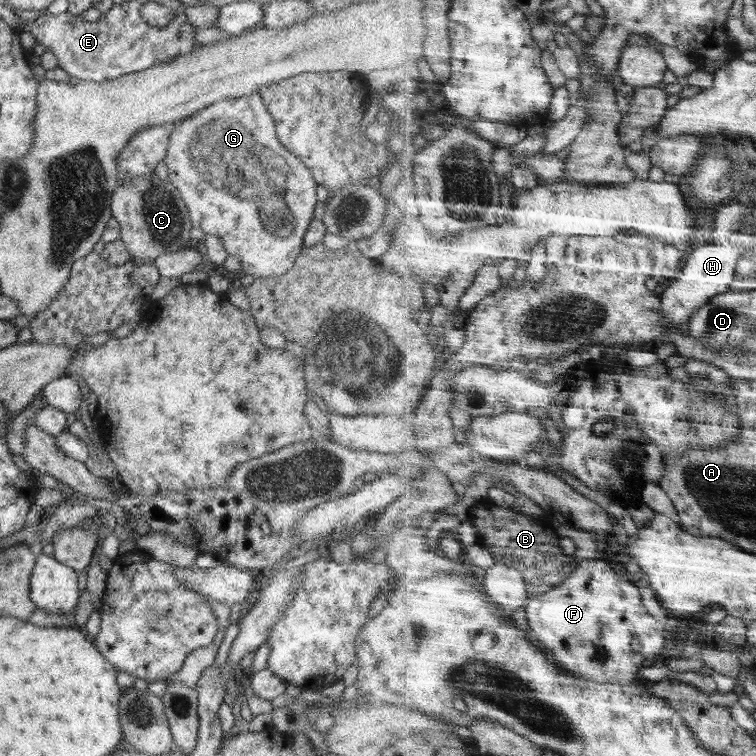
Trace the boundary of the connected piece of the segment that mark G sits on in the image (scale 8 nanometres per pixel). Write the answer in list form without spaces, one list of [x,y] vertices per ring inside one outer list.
[[[259,91],[248,96],[241,96],[231,99],[224,99],[214,104],[200,109],[198,113],[191,117],[186,117],[176,124],[176,130],[170,136],[168,150],[164,156],[170,182],[174,185],[182,201],[185,203],[189,212],[190,221],[194,228],[200,228],[204,233],[220,237],[223,247],[228,255],[239,257],[242,261],[242,270],[249,276],[256,277],[279,277],[290,271],[295,264],[295,259],[303,250],[304,236],[308,231],[309,225],[314,220],[314,211],[317,205],[317,182],[311,175],[310,169],[296,156],[290,152],[278,139],[276,135],[276,125],[272,114],[262,102]]]

